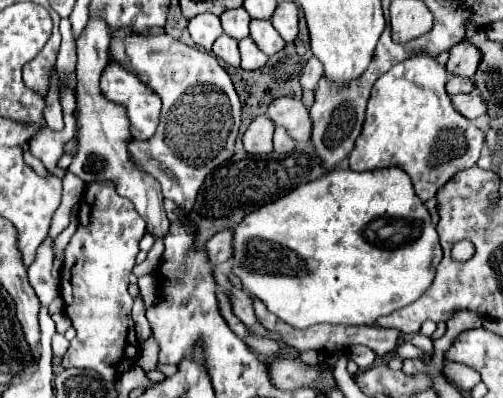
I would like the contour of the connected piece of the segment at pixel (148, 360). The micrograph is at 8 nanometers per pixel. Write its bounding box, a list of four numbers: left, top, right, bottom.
[137,335,157,371]

